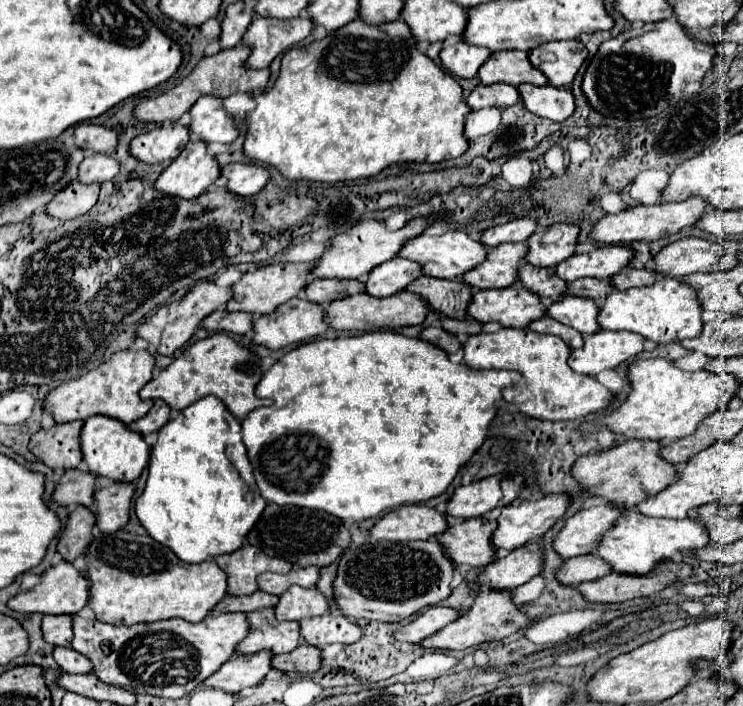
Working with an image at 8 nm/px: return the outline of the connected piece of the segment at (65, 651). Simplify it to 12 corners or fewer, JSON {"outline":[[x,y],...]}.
{"outline":[[69,646],[53,658],[69,674],[93,672],[93,662]]}

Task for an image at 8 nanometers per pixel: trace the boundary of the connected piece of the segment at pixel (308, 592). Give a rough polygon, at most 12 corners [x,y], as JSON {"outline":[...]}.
{"outline":[[291,586],[275,606],[279,622],[329,612],[317,588]]}

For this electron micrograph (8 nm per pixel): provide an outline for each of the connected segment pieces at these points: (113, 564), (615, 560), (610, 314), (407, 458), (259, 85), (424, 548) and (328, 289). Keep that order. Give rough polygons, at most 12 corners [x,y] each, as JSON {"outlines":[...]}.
{"outlines":[[[151,536],[91,542],[89,606],[125,626],[201,622],[227,594],[215,560]],[[649,518],[615,522],[597,556],[615,572],[647,574],[707,546],[695,518]],[[665,276],[609,294],[603,330],[667,344],[703,332],[689,284]],[[301,344],[241,422],[261,496],[367,520],[483,446],[509,370]],[[247,46],[203,58],[173,90],[135,106],[141,122],[179,120],[201,96],[263,90]],[[437,540],[341,556],[349,618],[401,622],[451,596]],[[315,278],[305,296],[317,304],[331,304],[365,292],[361,280]]]}

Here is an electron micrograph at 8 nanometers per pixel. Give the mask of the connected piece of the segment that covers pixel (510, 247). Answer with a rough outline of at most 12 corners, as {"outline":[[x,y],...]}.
{"outline":[[503,244],[483,266],[463,274],[477,290],[509,288],[529,246]]}

